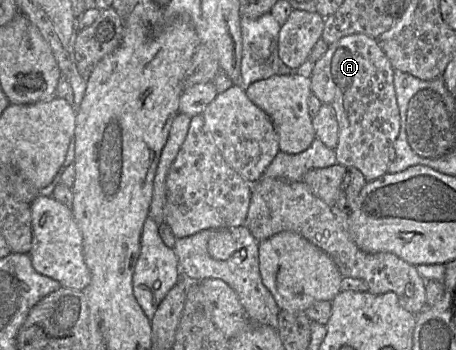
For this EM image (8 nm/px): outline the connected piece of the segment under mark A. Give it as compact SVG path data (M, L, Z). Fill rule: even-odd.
M351 34L330 44L323 56L306 71L311 80L311 91L322 104L333 107L339 125L339 138L335 149L337 164L346 168L355 167L365 177L373 181L388 172L394 155L394 143L400 130L400 115L394 89L394 68L375 38L365 34Z

